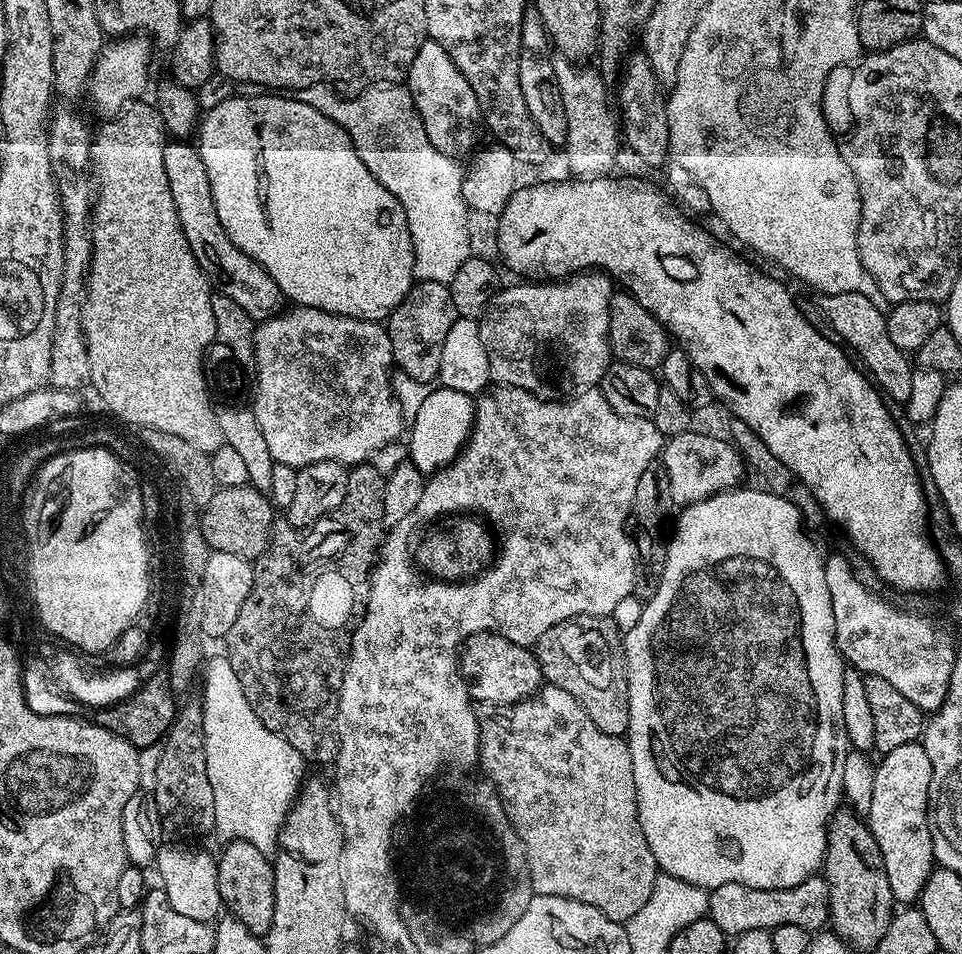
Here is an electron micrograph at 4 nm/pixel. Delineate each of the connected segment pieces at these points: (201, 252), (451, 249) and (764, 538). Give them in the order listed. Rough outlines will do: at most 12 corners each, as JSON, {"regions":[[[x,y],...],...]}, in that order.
{"regions":[[[165,143],[170,198],[194,258],[253,321],[278,282],[222,230],[195,143]],[[407,87],[293,88],[346,130],[410,226],[416,280],[474,252],[465,169]],[[689,504],[623,633],[665,876],[817,875],[850,750],[825,557]]]}

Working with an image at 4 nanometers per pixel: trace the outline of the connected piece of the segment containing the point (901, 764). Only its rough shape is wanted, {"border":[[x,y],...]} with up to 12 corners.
{"border":[[920,742],[875,765],[866,823],[893,901],[919,901],[936,864],[932,767]]}

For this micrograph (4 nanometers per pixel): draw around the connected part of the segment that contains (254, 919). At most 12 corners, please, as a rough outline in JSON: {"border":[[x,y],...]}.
{"border":[[245,840],[218,852],[220,903],[255,936],[274,922],[269,853]]}

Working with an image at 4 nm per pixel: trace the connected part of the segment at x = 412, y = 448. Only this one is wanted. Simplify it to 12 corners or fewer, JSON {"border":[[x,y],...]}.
{"border":[[436,387],[410,422],[423,474],[448,467],[472,433],[469,393]]}

